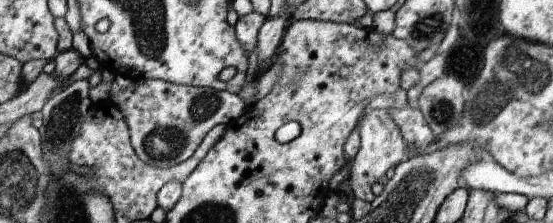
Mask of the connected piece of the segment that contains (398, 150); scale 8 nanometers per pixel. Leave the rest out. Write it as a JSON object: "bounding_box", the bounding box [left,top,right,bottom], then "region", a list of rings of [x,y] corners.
{"bounding_box":[350,109,414,203],"region":[[[374,109],[364,115],[358,134],[360,134],[360,147],[356,156],[351,158],[350,180],[355,198],[362,198],[371,203],[375,198],[372,193],[372,184],[383,182],[396,165],[412,158],[414,154],[411,152],[410,144],[403,139],[389,109]]]}

